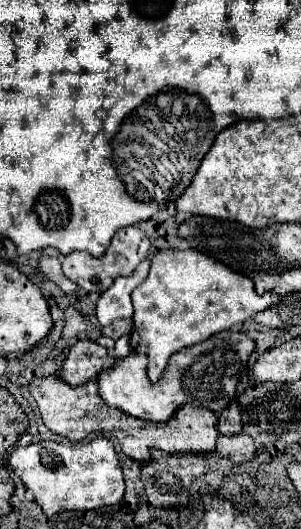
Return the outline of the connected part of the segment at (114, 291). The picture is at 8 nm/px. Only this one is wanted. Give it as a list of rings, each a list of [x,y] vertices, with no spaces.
[[[149,259],[141,261],[131,277],[117,277],[117,281],[99,297],[97,301],[97,319],[101,325],[109,325],[115,319],[133,317],[131,293],[133,289],[147,279]]]

